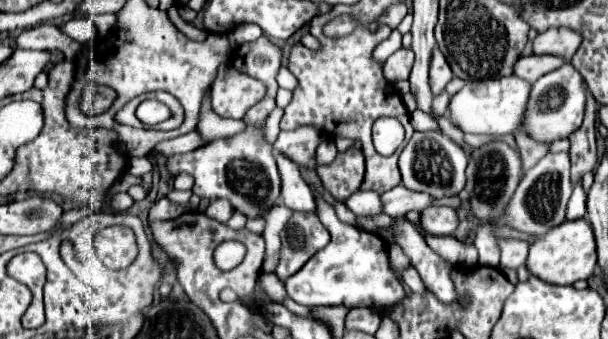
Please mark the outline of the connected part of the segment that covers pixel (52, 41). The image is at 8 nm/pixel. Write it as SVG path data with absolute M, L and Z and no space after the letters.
M42 23L42 25L36 25L32 29L22 31L18 35L16 43L20 49L40 49L40 51L60 49L68 61L72 61L76 57L76 53L80 53L80 47L82 47L74 39L70 39L54 23Z

